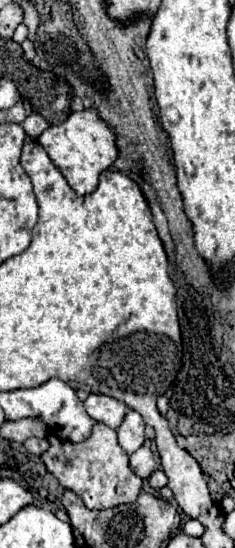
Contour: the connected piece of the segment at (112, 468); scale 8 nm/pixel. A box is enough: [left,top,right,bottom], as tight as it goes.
[40,424,142,510]

